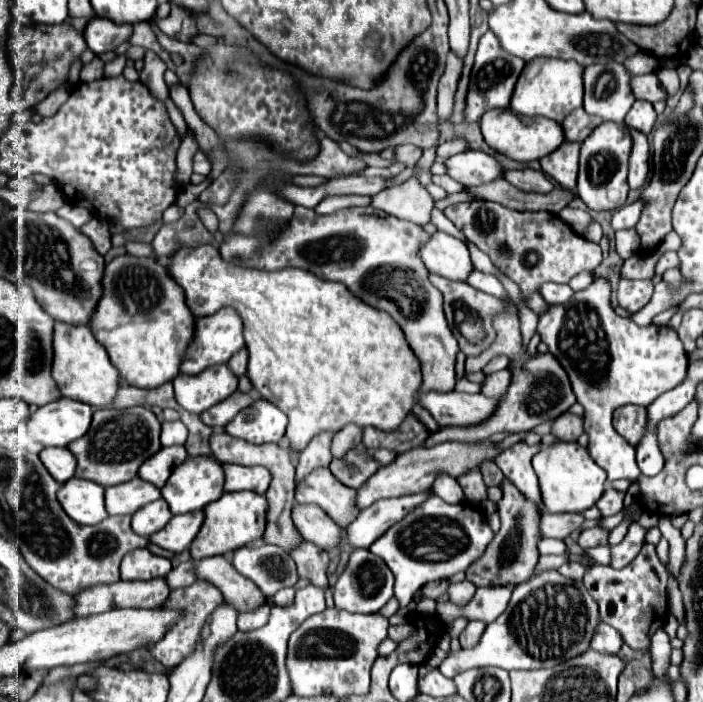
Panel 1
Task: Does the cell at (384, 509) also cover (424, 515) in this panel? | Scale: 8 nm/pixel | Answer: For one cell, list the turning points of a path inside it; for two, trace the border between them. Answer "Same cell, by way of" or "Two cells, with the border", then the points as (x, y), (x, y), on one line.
Two cells, with the border (369, 549), (371, 544), (385, 534), (389, 528), (398, 524), (398, 521), (403, 520), (409, 512), (424, 504), (434, 495)

